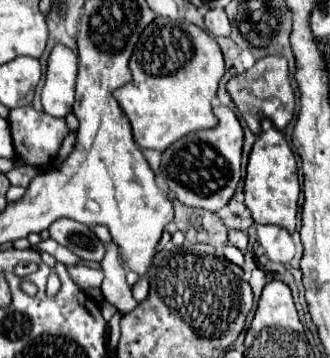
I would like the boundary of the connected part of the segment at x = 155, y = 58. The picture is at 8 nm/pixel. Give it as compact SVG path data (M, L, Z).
M155 18L141 34L129 60L131 80L115 90L115 100L131 122L139 148L163 152L175 140L203 128L217 126L211 98L225 72L223 54L203 28L189 22Z

